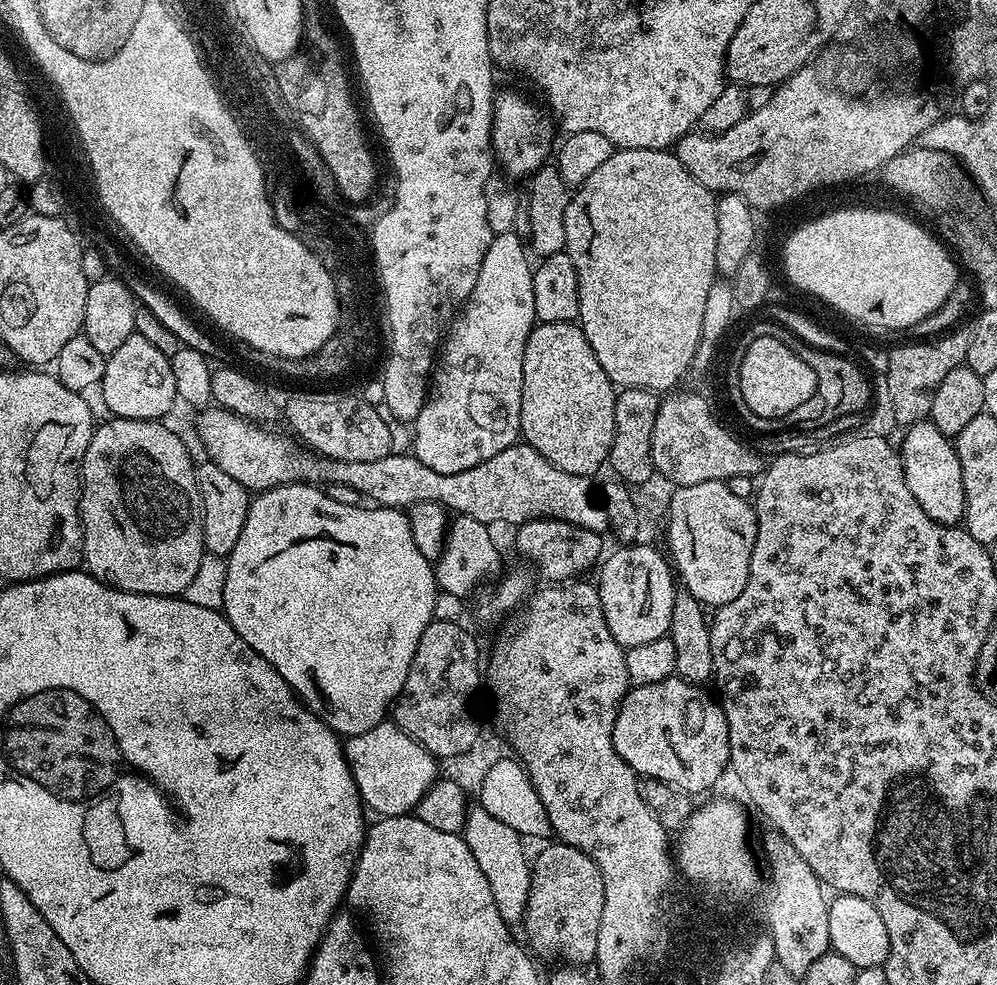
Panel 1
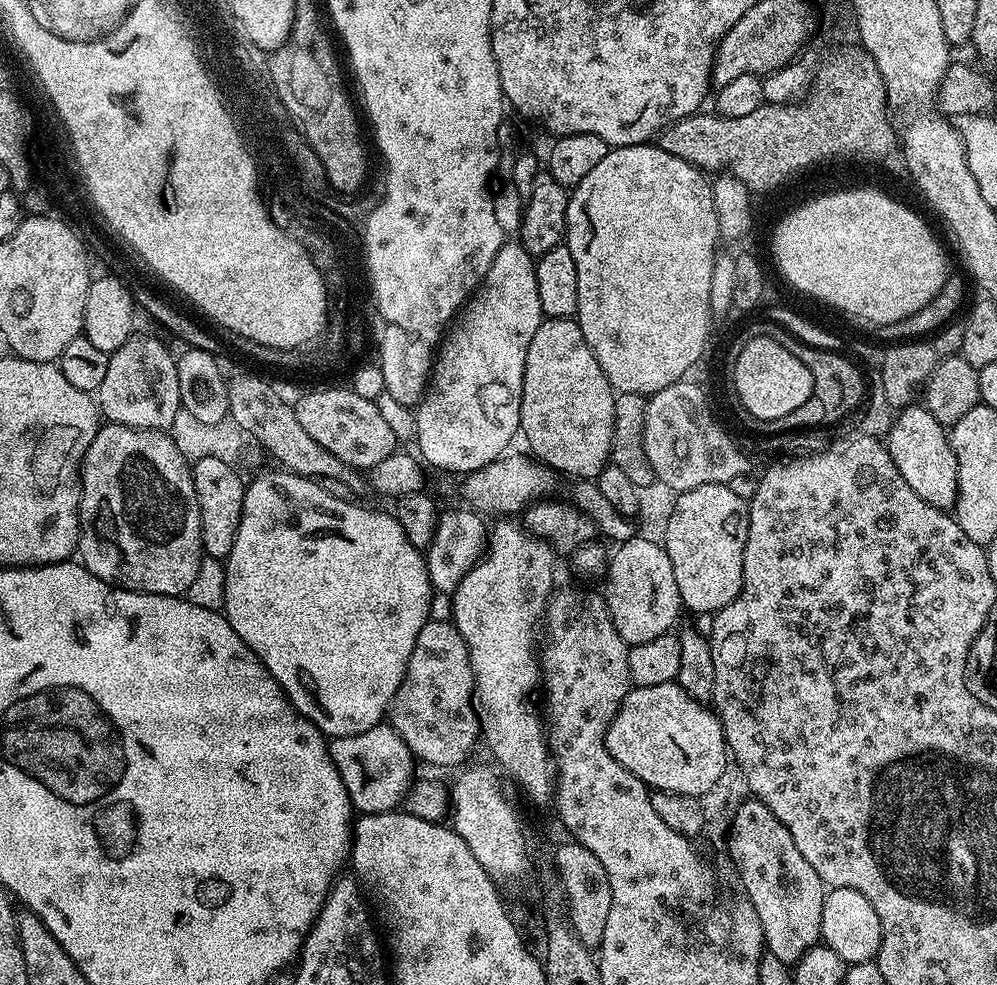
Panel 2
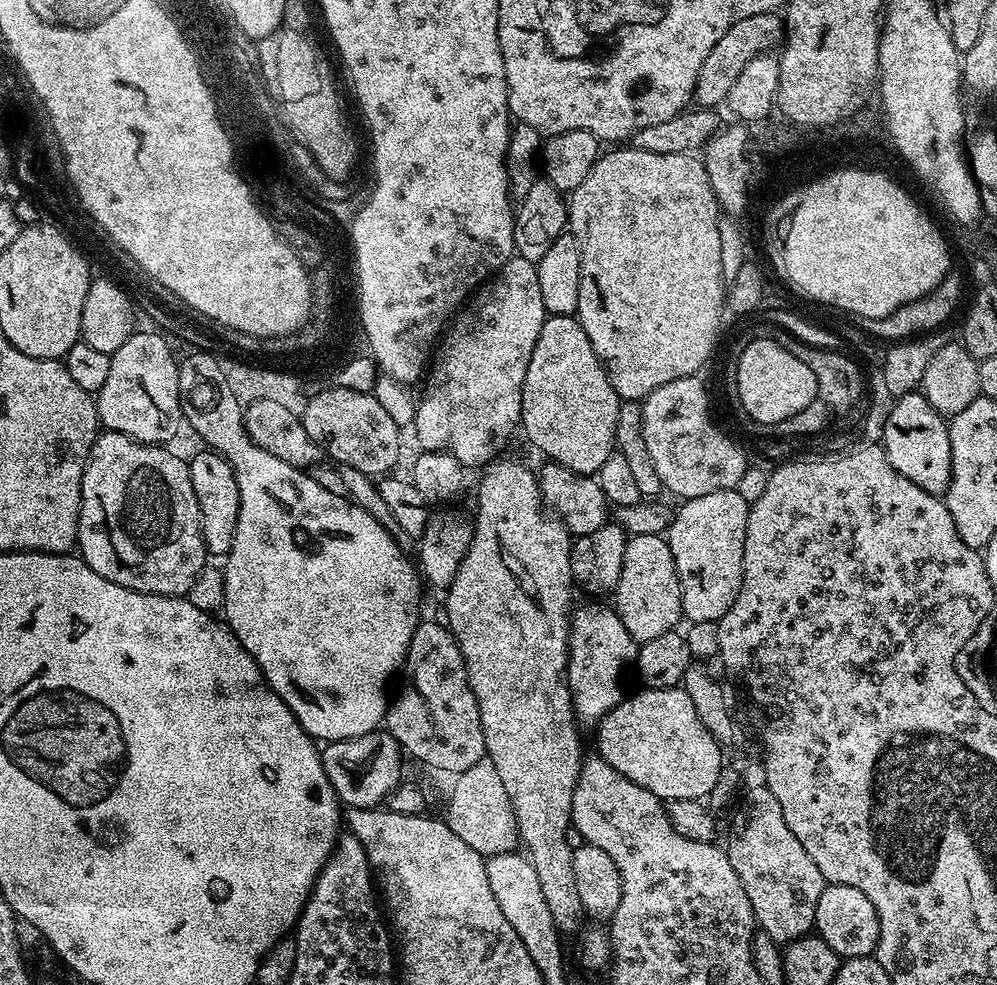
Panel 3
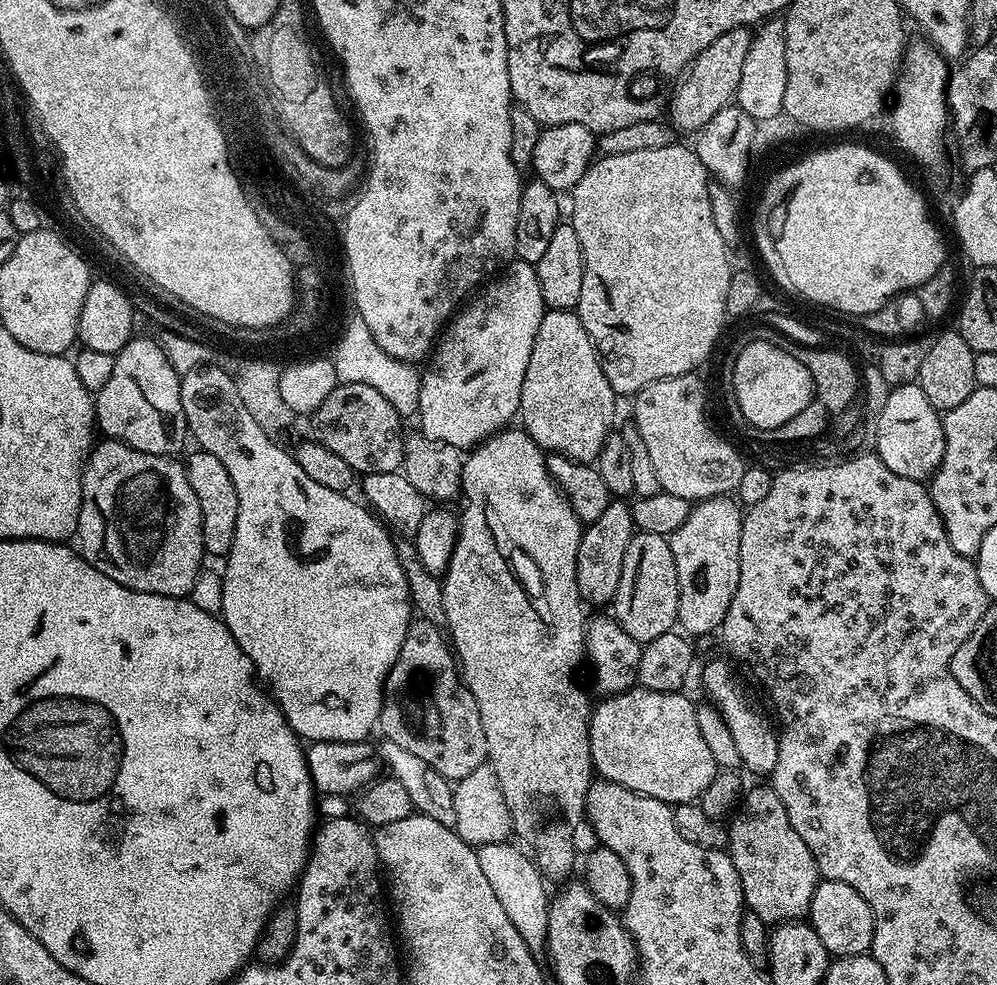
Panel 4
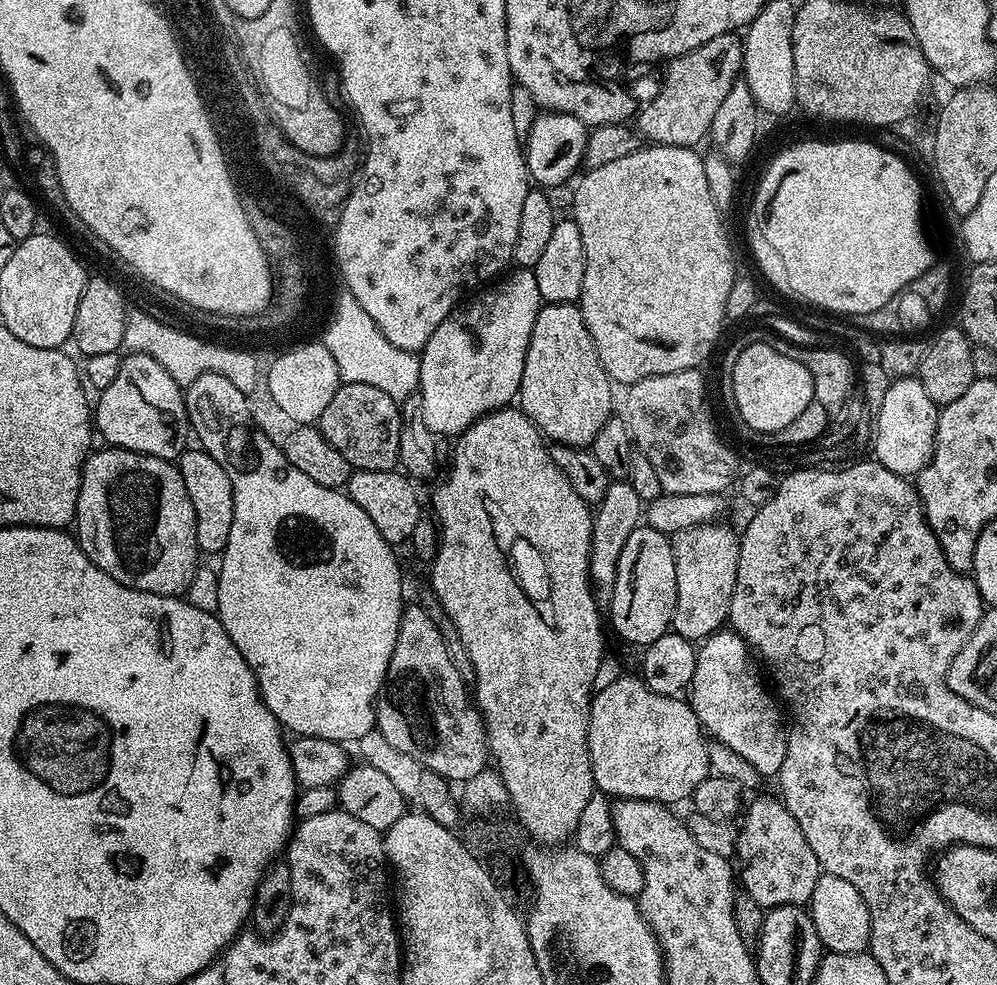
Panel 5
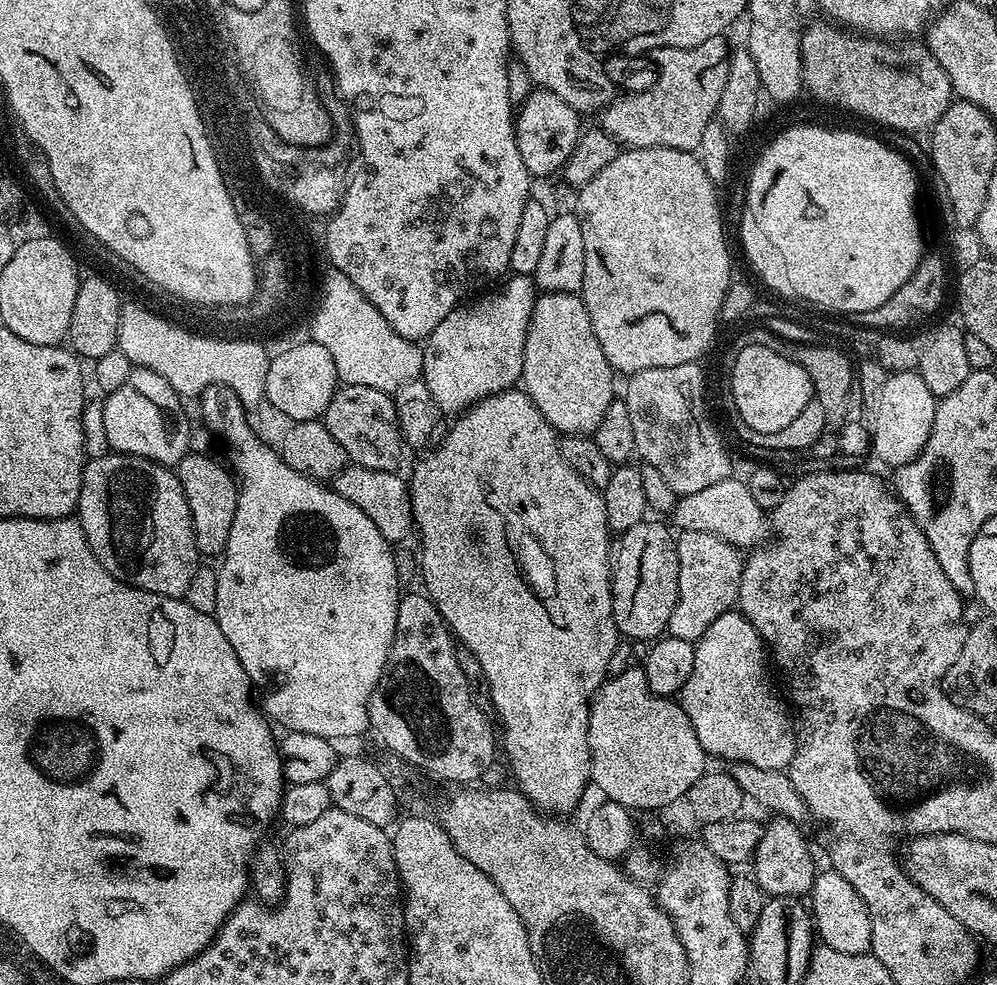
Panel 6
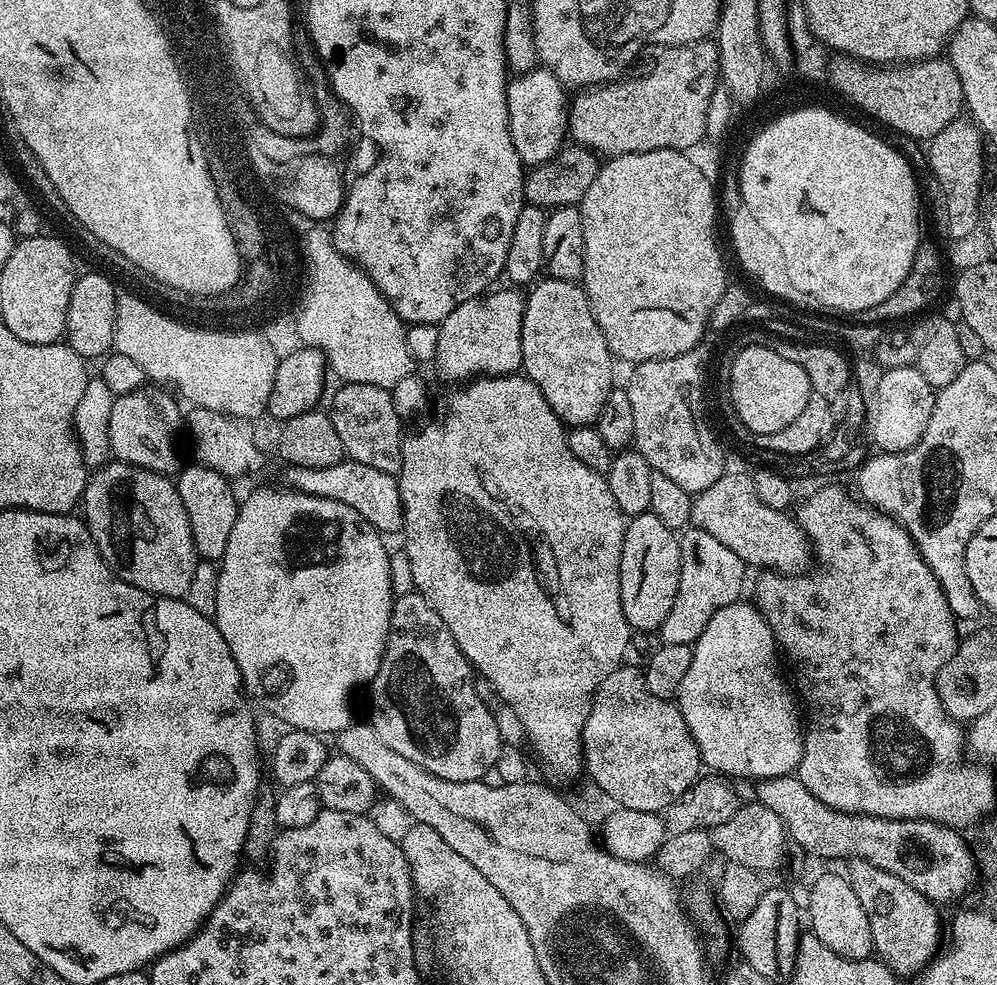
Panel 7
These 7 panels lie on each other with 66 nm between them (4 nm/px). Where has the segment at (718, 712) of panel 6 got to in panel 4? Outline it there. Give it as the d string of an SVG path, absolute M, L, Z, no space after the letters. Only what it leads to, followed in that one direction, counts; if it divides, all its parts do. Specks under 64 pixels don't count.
M727 659L712 660L704 668L704 688L719 708L730 734L734 738L734 746L738 746L741 765L758 775L767 777L778 762L778 732L775 727L768 725L768 720L760 712L755 712L748 705L746 697L740 693L736 680L732 677L733 665Z

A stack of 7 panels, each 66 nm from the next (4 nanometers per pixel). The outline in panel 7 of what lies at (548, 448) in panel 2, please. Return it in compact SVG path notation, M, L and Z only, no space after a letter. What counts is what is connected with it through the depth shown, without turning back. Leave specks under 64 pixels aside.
M540 278L531 285L524 301L524 317L522 318L522 372L528 379L542 390L542 398L550 402L554 414L565 425L595 425L602 414L602 406L608 395L612 393L612 351L606 346L606 338L602 338L602 330L592 313L588 296L579 283L570 280L554 280Z

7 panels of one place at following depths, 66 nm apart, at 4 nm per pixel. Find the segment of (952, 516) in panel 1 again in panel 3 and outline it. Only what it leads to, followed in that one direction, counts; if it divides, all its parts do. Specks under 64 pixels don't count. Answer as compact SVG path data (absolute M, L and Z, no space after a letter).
M917 390L907 392L905 396L895 397L890 414L886 418L882 447L890 466L898 470L914 486L922 486L932 496L943 497L948 490L952 477L952 459L950 458L950 434L945 417L939 416L926 402L924 393Z

